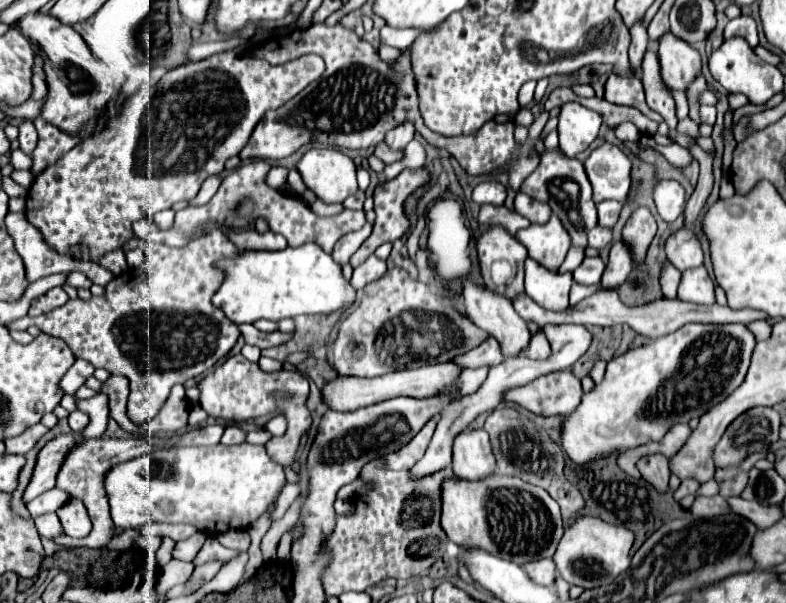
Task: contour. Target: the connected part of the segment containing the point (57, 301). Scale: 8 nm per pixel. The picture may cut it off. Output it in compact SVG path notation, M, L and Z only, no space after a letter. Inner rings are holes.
M56 286L56 288L48 290L46 294L34 298L32 304L30 304L30 312L28 312L28 314L30 314L30 316L38 316L38 314L50 312L50 310L62 306L62 304L64 304L64 288Z

